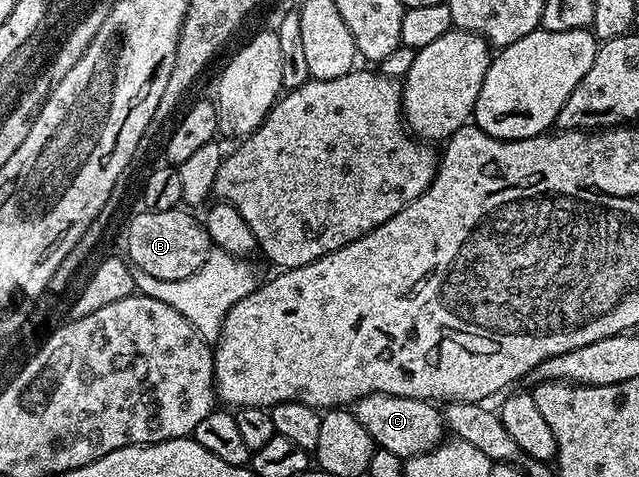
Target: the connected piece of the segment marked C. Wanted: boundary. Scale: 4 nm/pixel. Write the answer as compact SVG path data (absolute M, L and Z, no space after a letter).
M369 394L355 401L353 411L357 422L361 422L365 430L369 430L378 447L404 458L425 454L442 444L445 439L443 413L430 400Z

